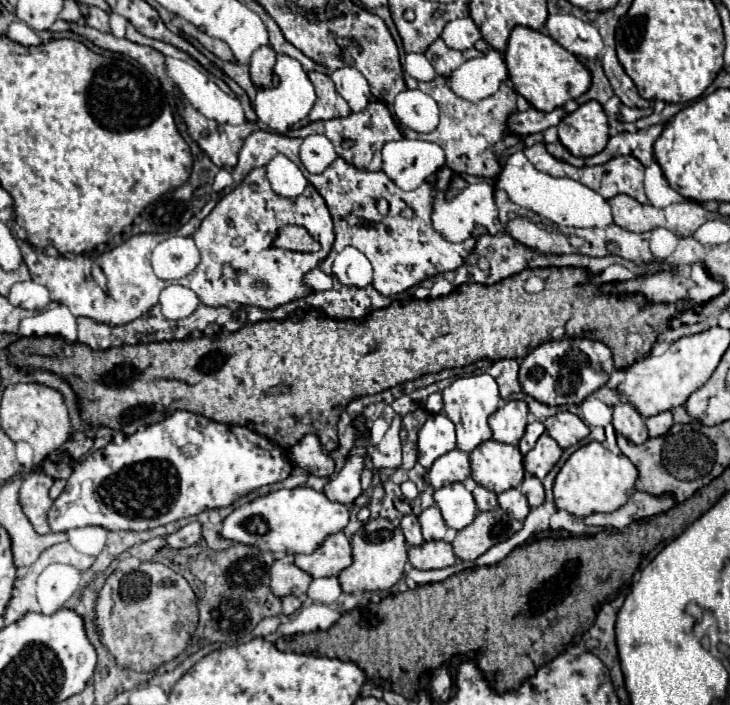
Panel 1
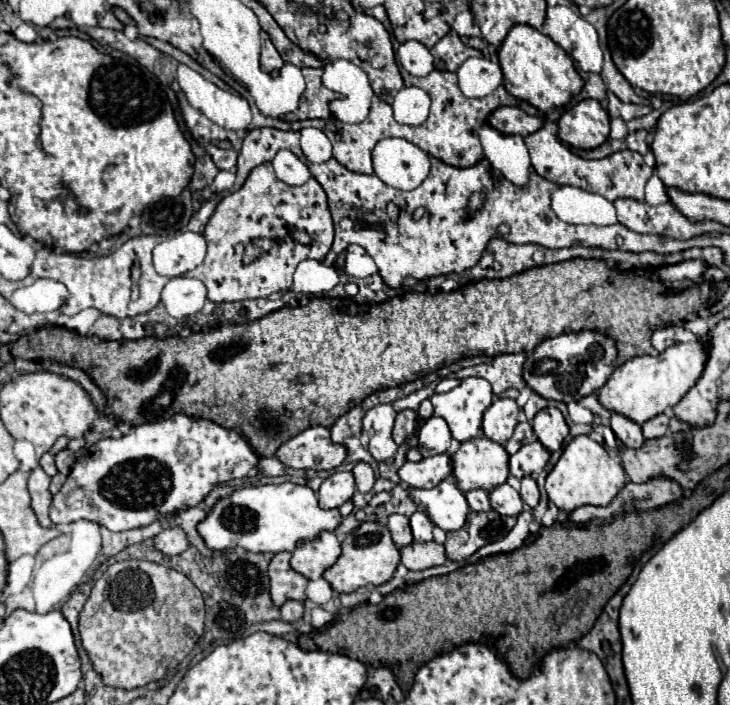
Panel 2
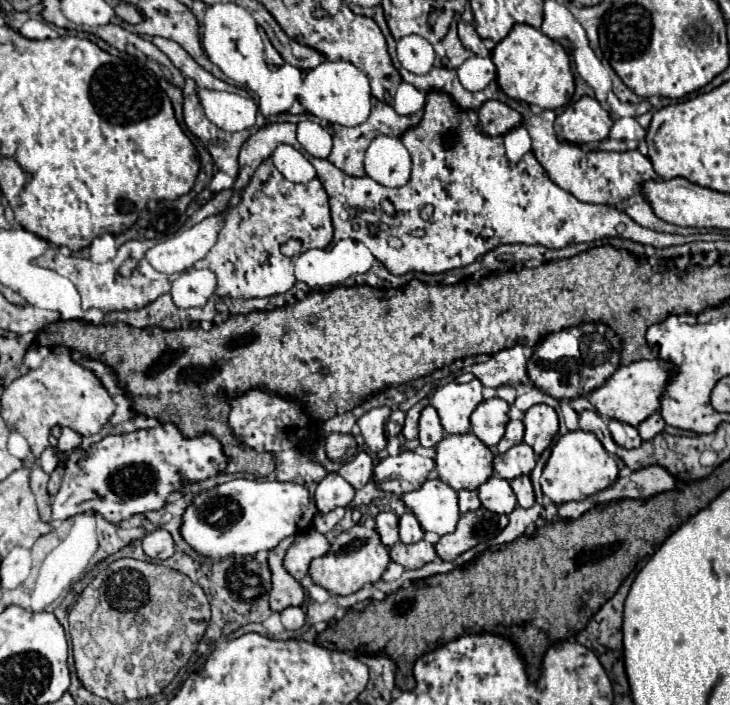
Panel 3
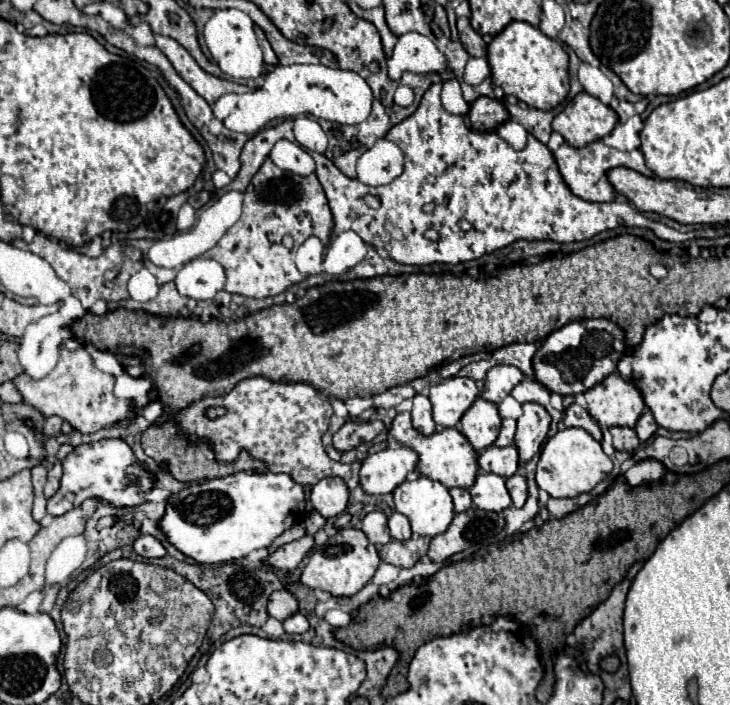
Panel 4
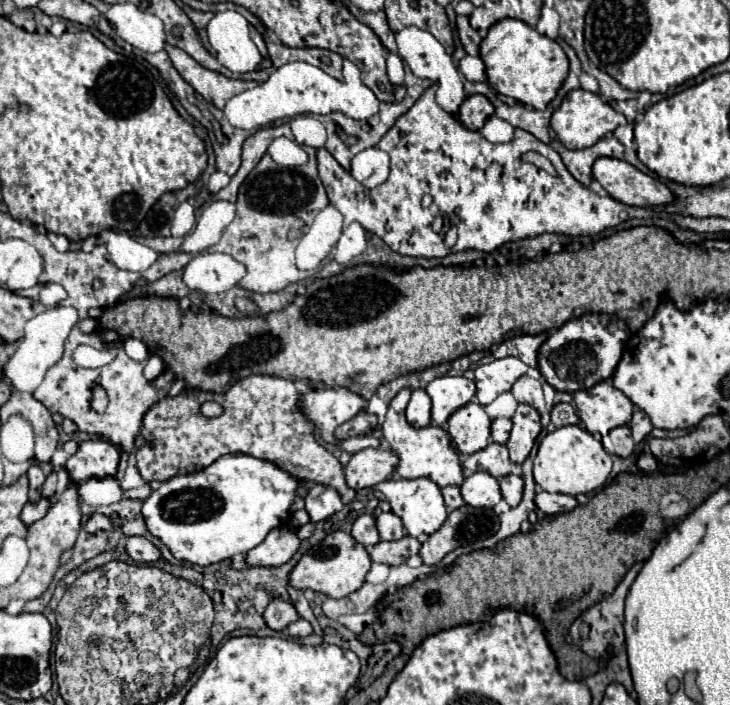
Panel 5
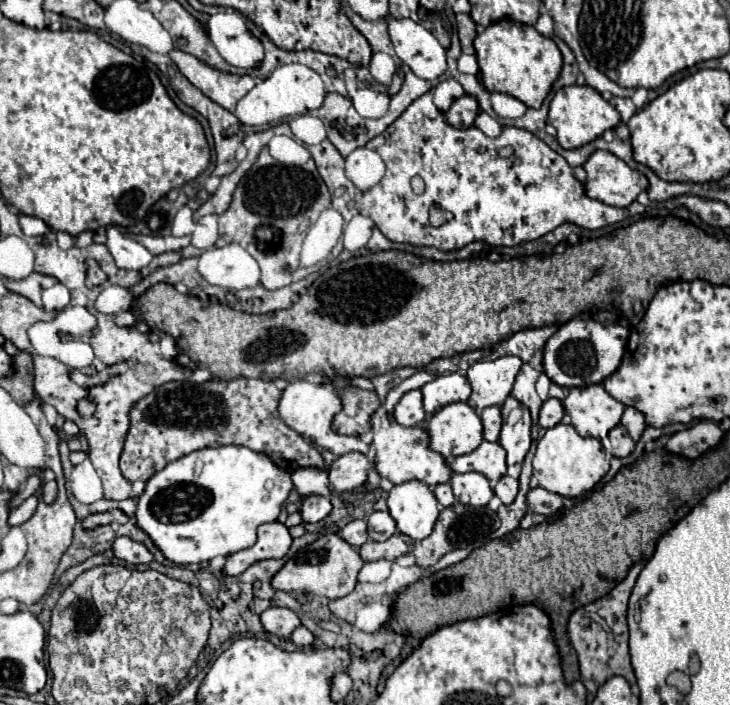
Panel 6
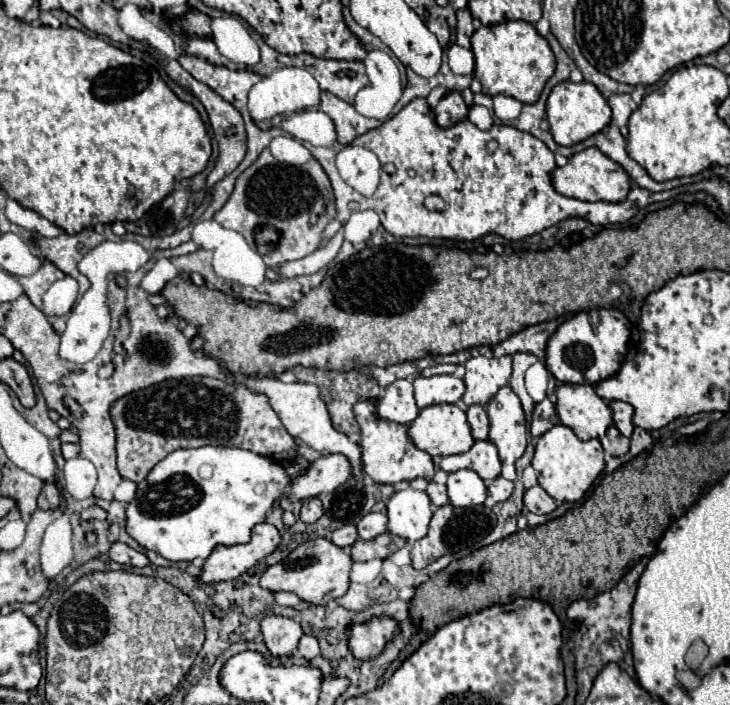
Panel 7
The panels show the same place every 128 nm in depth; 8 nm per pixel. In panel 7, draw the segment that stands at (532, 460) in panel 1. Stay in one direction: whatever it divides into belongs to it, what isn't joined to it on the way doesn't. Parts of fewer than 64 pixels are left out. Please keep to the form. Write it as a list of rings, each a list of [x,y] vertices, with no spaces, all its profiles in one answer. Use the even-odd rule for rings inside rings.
[[[474,442],[474,446],[464,454],[440,458],[440,468],[444,472],[456,472],[460,468],[468,468],[474,470],[484,482],[492,482],[494,478],[500,476],[502,464],[498,458],[498,450],[492,442]]]

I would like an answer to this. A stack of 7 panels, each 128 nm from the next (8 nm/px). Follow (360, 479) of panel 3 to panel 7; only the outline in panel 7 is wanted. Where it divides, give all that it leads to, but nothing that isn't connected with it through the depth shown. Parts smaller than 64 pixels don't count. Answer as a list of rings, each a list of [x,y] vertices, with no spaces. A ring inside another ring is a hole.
[[[216,378],[164,380],[156,386],[132,392],[112,406],[116,424],[118,472],[124,480],[142,482],[150,470],[178,448],[236,446],[262,454],[276,464],[292,464],[298,456],[294,438],[286,432],[272,410],[268,396],[252,392],[242,384],[228,384]]]

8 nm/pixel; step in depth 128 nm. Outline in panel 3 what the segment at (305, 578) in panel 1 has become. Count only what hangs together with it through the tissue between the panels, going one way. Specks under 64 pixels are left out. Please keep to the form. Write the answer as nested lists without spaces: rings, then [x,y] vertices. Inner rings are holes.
[[[292,536],[284,538],[274,550],[268,552],[268,566],[272,572],[272,592],[270,592],[270,608],[274,612],[282,612],[288,606],[302,606],[304,602],[304,590],[300,582],[290,576],[284,568],[284,556],[286,550],[292,544]]]

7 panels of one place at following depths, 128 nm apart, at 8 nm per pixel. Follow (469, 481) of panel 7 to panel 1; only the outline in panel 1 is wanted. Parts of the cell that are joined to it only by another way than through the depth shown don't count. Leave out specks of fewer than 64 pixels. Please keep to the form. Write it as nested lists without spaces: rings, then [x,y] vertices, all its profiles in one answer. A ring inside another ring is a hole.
[[[512,488],[512,490],[498,494],[498,502],[500,502],[500,508],[506,510],[508,516],[512,516],[516,520],[524,520],[530,512],[530,504],[518,488]]]

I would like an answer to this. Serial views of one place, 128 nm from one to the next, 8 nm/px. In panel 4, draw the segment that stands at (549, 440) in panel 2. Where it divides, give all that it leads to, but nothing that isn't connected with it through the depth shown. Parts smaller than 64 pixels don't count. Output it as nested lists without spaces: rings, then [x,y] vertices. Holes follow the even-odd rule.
[[[524,404],[522,416],[518,418],[516,430],[516,446],[520,452],[522,464],[526,464],[532,456],[536,456],[548,436],[552,416],[540,404]]]

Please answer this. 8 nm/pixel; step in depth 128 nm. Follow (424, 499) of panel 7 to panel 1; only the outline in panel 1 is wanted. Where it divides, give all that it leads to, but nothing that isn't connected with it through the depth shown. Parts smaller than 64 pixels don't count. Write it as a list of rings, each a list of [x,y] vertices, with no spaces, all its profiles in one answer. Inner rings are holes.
[[[458,482],[438,488],[434,492],[434,500],[444,516],[444,522],[454,530],[462,530],[470,526],[478,514],[472,492],[468,492],[464,484],[458,484]]]

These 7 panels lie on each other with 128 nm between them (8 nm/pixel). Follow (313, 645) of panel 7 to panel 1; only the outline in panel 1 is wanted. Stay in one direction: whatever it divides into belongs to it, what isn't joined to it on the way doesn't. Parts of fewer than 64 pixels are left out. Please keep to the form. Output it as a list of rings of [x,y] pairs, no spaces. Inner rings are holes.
[[[284,596],[284,598],[282,598],[282,612],[284,612],[286,616],[294,614],[296,610],[300,610],[300,606],[302,606],[302,600],[296,598],[296,596]]]

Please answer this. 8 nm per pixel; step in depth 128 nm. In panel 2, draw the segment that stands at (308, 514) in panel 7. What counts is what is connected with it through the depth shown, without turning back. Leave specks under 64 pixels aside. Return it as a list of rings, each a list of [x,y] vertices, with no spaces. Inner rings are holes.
[[[338,472],[326,478],[320,486],[318,498],[320,506],[324,508],[340,508],[346,500],[350,500],[356,492],[354,484],[354,474],[352,472]]]

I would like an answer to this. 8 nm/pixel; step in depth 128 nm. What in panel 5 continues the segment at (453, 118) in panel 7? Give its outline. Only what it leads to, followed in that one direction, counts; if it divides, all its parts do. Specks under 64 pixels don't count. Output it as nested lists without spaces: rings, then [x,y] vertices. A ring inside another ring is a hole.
[[[470,96],[464,100],[464,104],[458,110],[458,120],[468,128],[468,130],[480,130],[484,126],[484,122],[494,116],[494,106],[492,102],[482,96]]]

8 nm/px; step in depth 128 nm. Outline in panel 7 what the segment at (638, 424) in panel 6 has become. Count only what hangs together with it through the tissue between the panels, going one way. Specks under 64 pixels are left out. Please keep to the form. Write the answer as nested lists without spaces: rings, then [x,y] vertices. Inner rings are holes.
[[[610,402],[610,408],[614,412],[614,424],[616,428],[624,434],[624,436],[632,436],[632,430],[634,430],[634,408],[630,404],[624,404],[624,402]]]

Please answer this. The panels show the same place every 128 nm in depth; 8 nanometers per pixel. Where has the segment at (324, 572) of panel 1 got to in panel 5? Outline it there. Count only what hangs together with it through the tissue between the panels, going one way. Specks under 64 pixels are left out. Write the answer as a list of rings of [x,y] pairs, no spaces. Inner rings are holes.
[[[276,528],[266,536],[262,544],[246,554],[246,562],[248,566],[282,566],[296,554],[298,548],[300,540],[296,534],[288,532],[288,528]]]

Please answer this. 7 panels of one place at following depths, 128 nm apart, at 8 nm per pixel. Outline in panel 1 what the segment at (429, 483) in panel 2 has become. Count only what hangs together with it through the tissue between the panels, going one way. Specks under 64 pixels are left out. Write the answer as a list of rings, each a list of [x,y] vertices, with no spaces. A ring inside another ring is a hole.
[[[452,450],[440,456],[440,460],[436,460],[436,464],[428,470],[426,476],[434,488],[442,488],[452,482],[464,482],[472,476],[470,458],[462,450]]]

